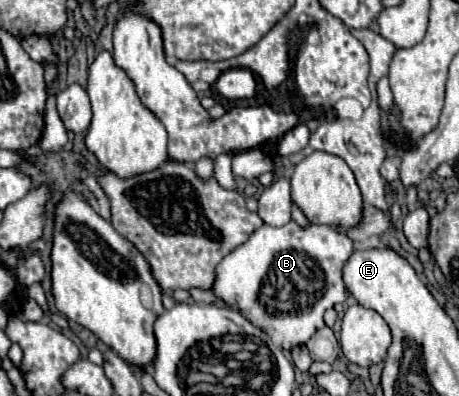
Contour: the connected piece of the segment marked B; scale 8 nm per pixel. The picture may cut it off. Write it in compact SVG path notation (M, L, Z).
M293 220L281 228L263 224L257 228L251 238L227 254L215 268L213 294L231 308L237 308L253 326L261 328L277 346L291 350L295 346L307 344L307 340L323 324L323 314L327 308L333 308L337 302L345 302L345 284L343 284L343 264L353 252L351 240L331 226L309 226L299 228Z

